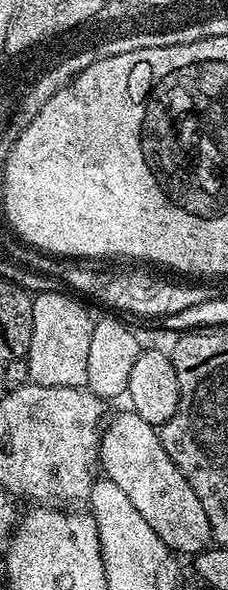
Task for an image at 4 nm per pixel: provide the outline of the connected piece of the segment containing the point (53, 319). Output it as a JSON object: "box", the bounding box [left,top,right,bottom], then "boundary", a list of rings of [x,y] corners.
{"box":[27,292,94,388],"boundary":[[[68,292],[37,293],[33,297],[32,331],[27,359],[28,376],[35,385],[74,388],[83,387],[87,383],[86,360],[90,360],[94,314],[79,301],[79,297]]]}

